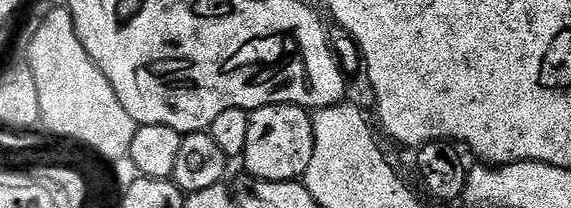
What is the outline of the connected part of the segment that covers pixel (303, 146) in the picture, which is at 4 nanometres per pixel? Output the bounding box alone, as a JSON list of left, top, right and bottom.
[244,106,313,182]

